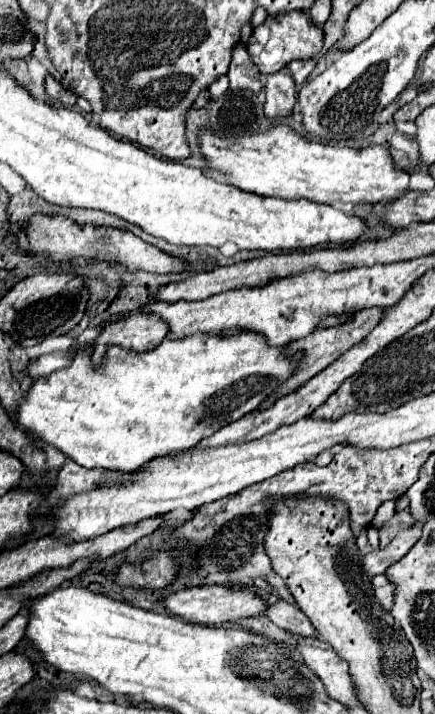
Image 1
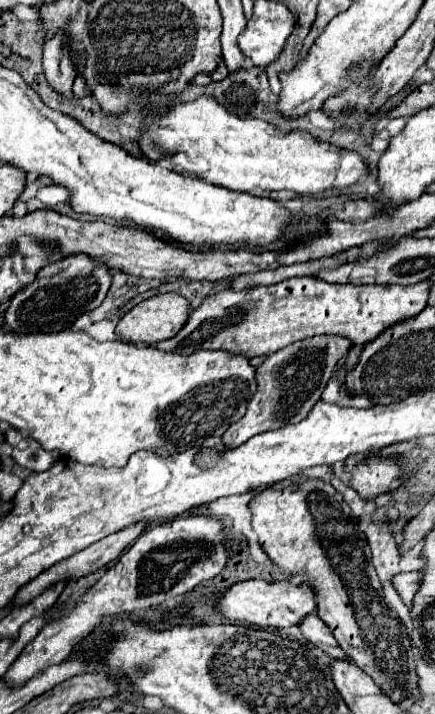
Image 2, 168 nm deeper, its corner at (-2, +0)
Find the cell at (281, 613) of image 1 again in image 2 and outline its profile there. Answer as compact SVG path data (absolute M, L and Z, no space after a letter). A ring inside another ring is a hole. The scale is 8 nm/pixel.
M312 614L312 618L304 618L304 622L300 624L300 630L302 634L312 642L316 644L318 648L322 648L330 658L344 658L344 660L350 660L344 650L340 648L340 644L336 642L336 638L332 636L332 632L328 630L328 626L316 616Z

